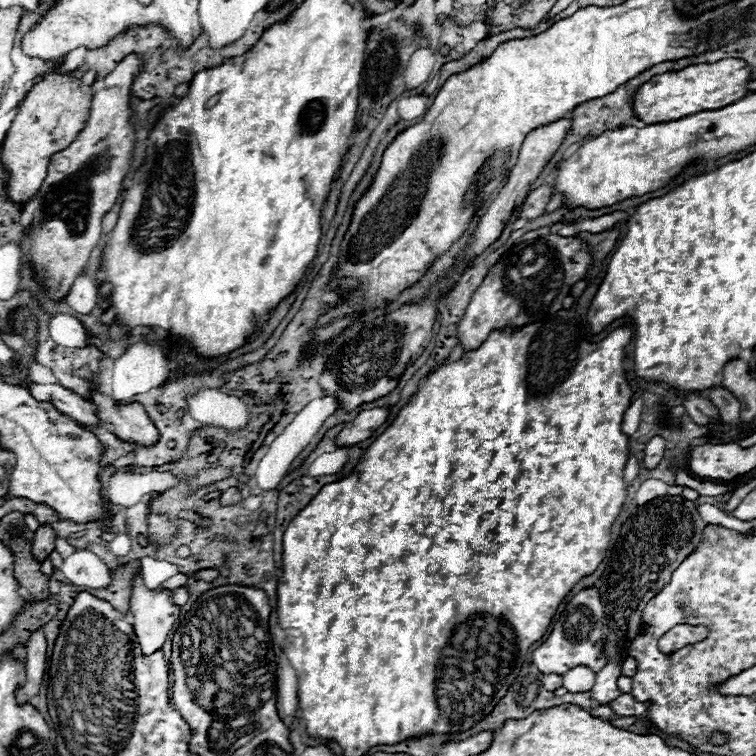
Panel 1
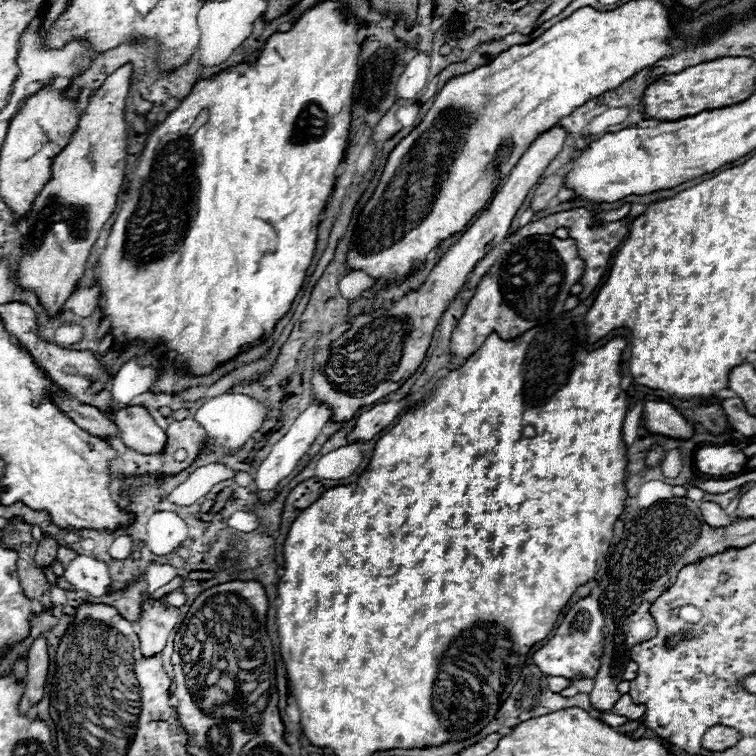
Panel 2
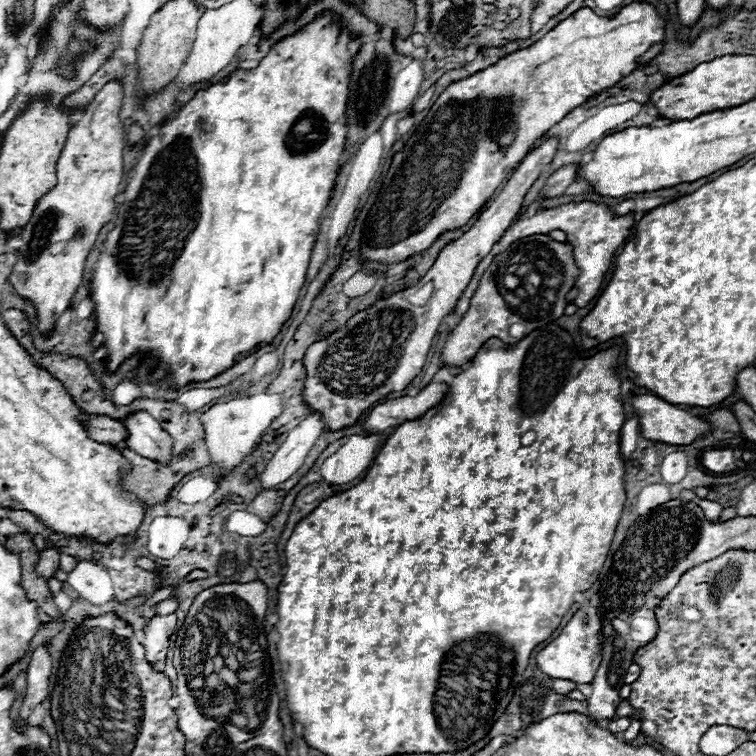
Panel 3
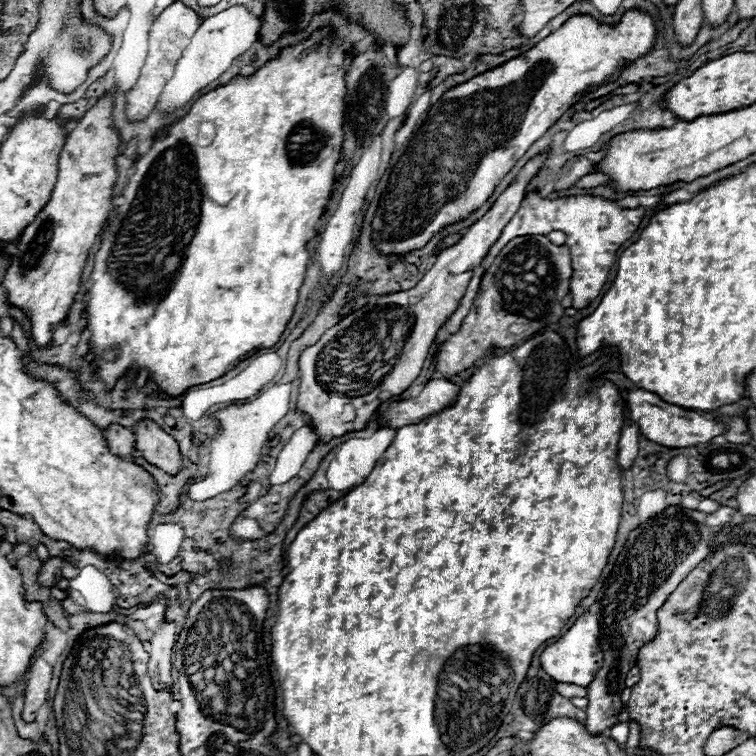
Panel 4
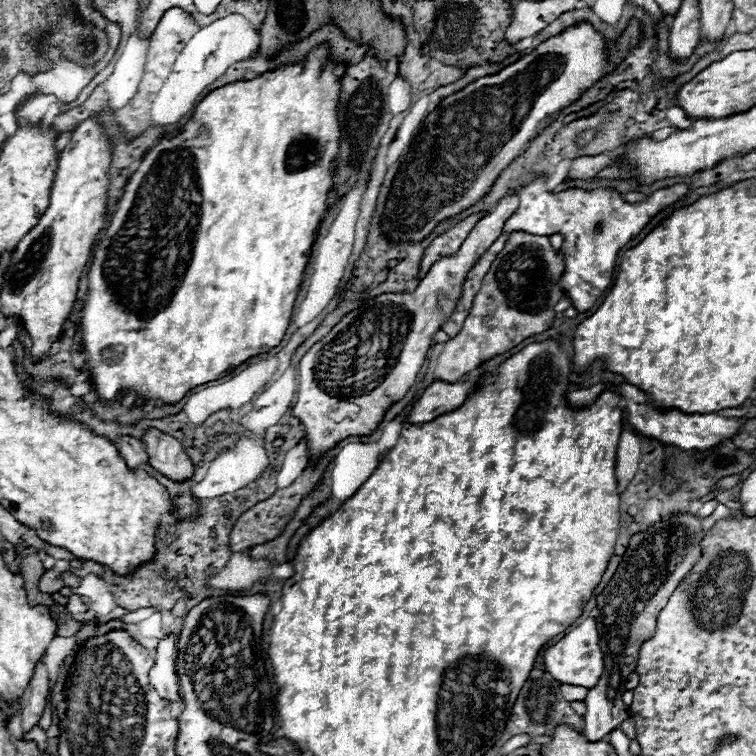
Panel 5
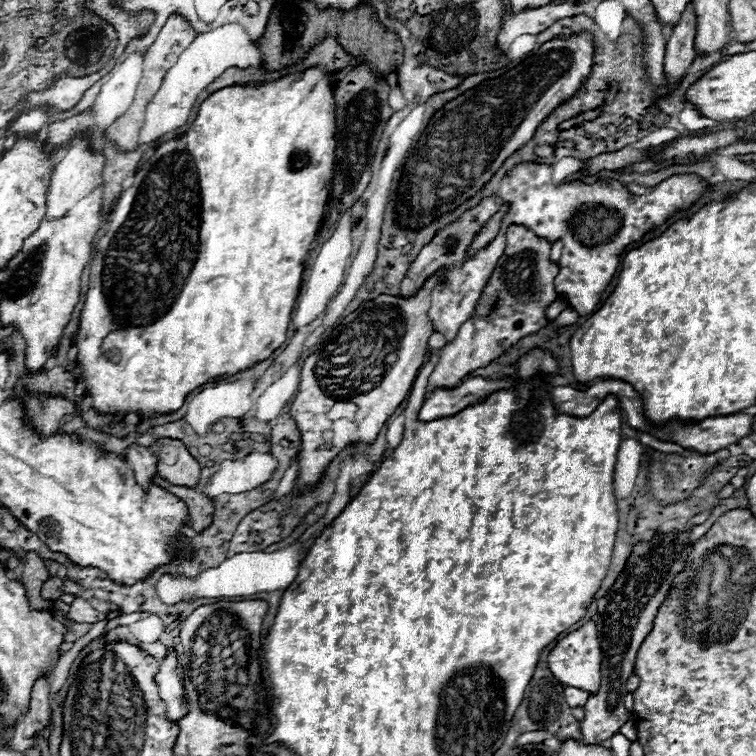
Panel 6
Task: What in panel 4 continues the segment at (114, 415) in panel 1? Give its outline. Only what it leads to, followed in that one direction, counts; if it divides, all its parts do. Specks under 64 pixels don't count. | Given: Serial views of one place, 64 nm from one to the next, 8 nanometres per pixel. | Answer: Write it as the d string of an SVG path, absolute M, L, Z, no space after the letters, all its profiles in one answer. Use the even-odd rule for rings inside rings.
M148 418L140 420L134 428L134 436L136 436L134 448L138 448L150 464L156 464L168 474L176 474L180 470L182 460L180 460L178 444L156 422Z

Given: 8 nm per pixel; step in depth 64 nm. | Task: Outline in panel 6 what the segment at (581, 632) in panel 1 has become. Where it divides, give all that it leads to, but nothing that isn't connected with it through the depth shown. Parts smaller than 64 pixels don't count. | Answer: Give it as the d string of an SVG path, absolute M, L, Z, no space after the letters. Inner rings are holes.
M590 620L584 626L580 626L578 630L570 632L566 638L562 638L548 654L548 668L564 686L582 688L586 692L598 692L600 668L602 668L602 650L600 650L600 642L598 642L596 624Z

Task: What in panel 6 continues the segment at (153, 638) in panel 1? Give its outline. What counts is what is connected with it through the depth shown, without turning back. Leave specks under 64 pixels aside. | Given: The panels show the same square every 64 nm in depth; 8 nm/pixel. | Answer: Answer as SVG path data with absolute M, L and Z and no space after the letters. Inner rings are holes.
M168 648L164 660L160 660L160 668L154 674L154 682L158 686L160 698L168 706L168 718L180 720L186 714L186 698L184 698L184 686L180 676L176 674L176 652L174 648Z

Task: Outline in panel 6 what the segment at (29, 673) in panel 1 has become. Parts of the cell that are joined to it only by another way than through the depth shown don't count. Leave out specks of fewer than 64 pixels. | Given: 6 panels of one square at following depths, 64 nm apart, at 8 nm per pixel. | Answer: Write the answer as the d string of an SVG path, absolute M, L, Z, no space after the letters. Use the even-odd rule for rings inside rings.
M40 676L34 682L28 712L24 714L24 736L32 738L32 734L40 732L50 722L50 682L48 676Z

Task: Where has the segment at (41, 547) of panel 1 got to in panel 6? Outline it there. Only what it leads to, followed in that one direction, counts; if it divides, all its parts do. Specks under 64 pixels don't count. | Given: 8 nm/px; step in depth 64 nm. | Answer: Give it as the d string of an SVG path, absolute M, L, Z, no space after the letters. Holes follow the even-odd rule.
M48 578L44 584L42 584L42 596L46 598L46 600L56 600L56 598L60 598L62 596L62 580L58 578L58 580L54 580L54 578Z

